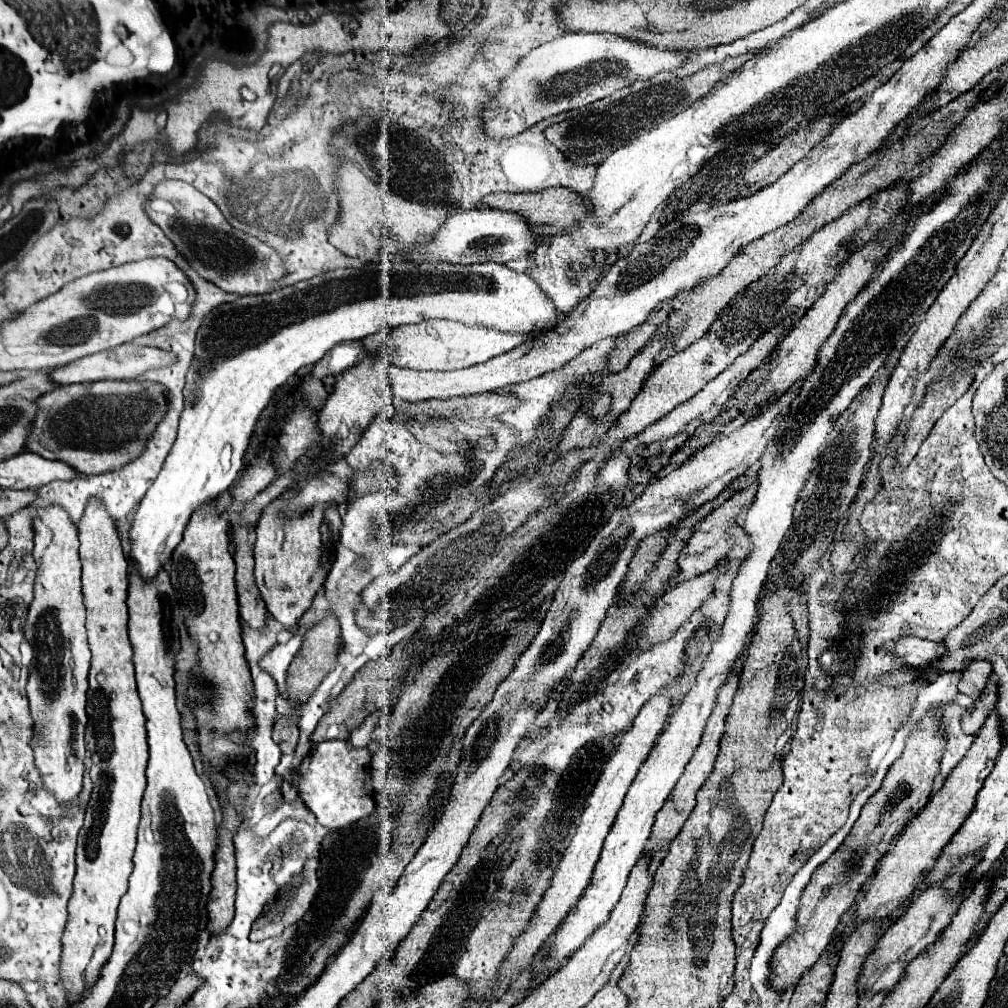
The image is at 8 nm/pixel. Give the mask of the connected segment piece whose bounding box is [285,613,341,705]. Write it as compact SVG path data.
M329 613L321 619L321 623L317 623L313 629L307 631L303 639L303 647L299 649L299 655L295 655L295 659L291 661L291 667L287 669L285 695L295 705L303 705L315 693L321 681L337 667L339 649L341 649L341 625L339 625L339 619Z

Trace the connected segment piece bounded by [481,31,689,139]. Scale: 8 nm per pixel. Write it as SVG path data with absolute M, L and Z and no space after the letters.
M567 33L551 43L543 43L531 53L527 53L515 67L515 71L503 81L499 95L487 103L485 113L481 115L485 121L485 131L489 137L509 137L515 133L525 131L533 123L569 111L577 107L585 107L593 101L599 101L623 87L633 85L635 81L647 81L661 71L675 71L687 63L689 51L659 51L657 47L647 47L647 43L639 43L635 39L623 39L621 35L607 35L607 33Z

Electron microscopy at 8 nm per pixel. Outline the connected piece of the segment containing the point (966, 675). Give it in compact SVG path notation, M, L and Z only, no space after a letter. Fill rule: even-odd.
M973 661L969 667L965 667L961 683L959 683L959 691L979 699L979 695L985 691L987 683L989 683L989 675L991 675L991 663L987 661Z

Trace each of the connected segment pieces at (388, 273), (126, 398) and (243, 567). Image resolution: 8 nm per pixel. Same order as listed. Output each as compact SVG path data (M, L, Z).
M369 263L361 269L335 269L329 271L329 277L317 275L309 281L299 281L267 295L237 297L209 313L197 331L195 359L183 389L185 409L179 421L179 435L159 477L143 497L129 529L127 559L133 561L135 573L145 583L151 583L171 561L177 543L183 541L183 531L191 521L191 515L231 487L243 467L243 453L249 445L257 417L279 385L303 367L311 367L321 361L325 353L339 343L359 341L381 329L421 323L425 319L453 319L473 327L483 325L493 331L527 335L525 341L535 341L537 337L555 331L561 323L551 299L535 287L535 281L529 275L511 271L501 263Z
M95 381L65 385L39 399L39 415L35 419L27 451L33 451L47 459L63 461L83 475L101 475L117 471L119 467L135 461L145 449L147 439L153 435L159 419L167 413L167 391L159 383L147 381Z
M237 523L233 527L235 533L235 563L237 563L237 603L239 603L239 615L243 625L251 629L265 629L267 625L267 611L265 603L259 595L259 589L255 585L253 577L253 545L251 545L251 531Z

